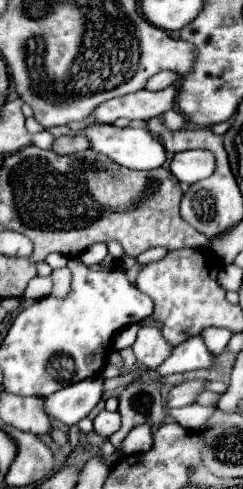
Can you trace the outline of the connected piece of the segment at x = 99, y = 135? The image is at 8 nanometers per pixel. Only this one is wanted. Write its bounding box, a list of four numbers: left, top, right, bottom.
[49,124,167,170]

